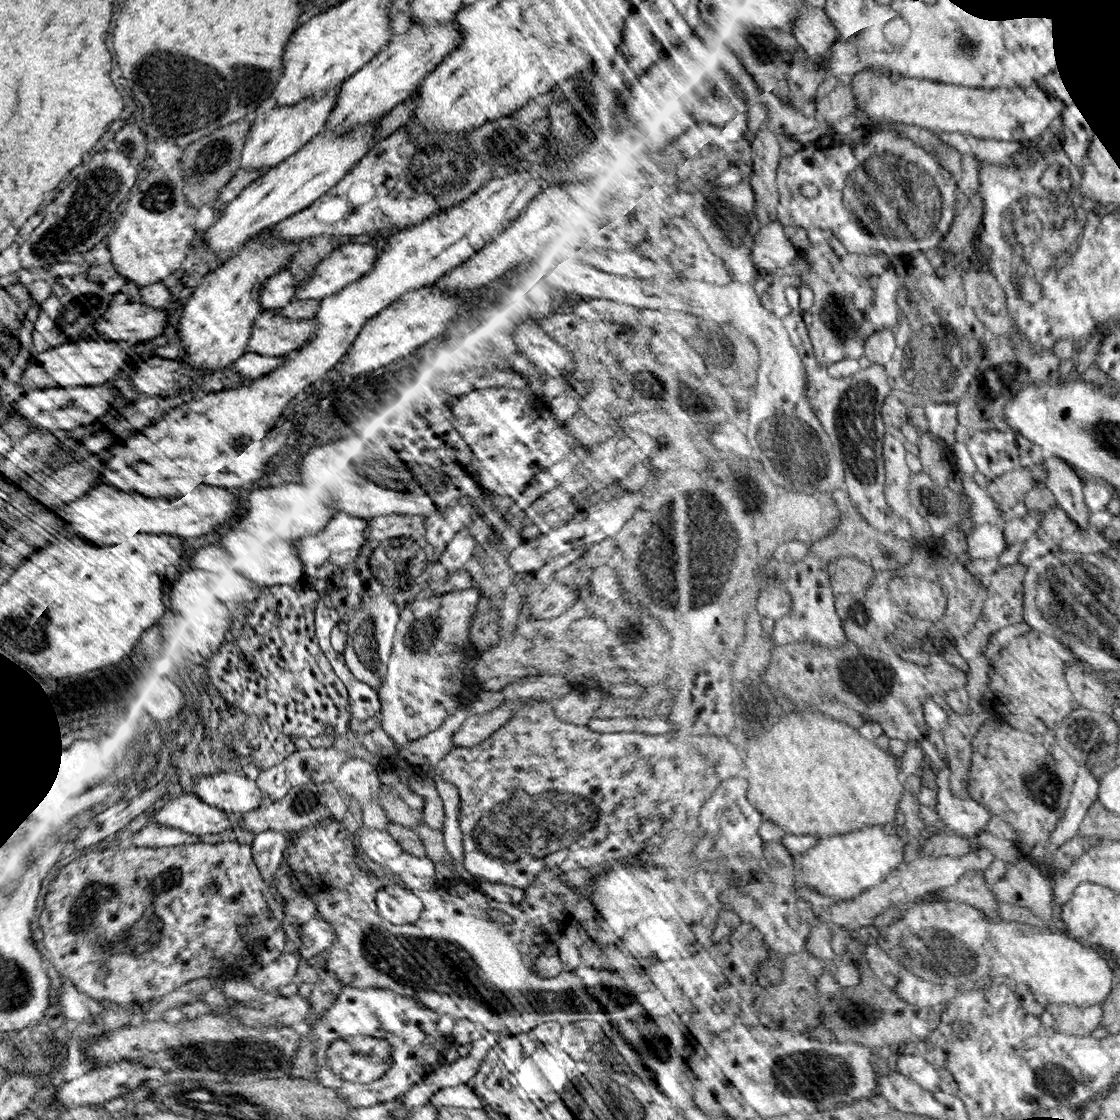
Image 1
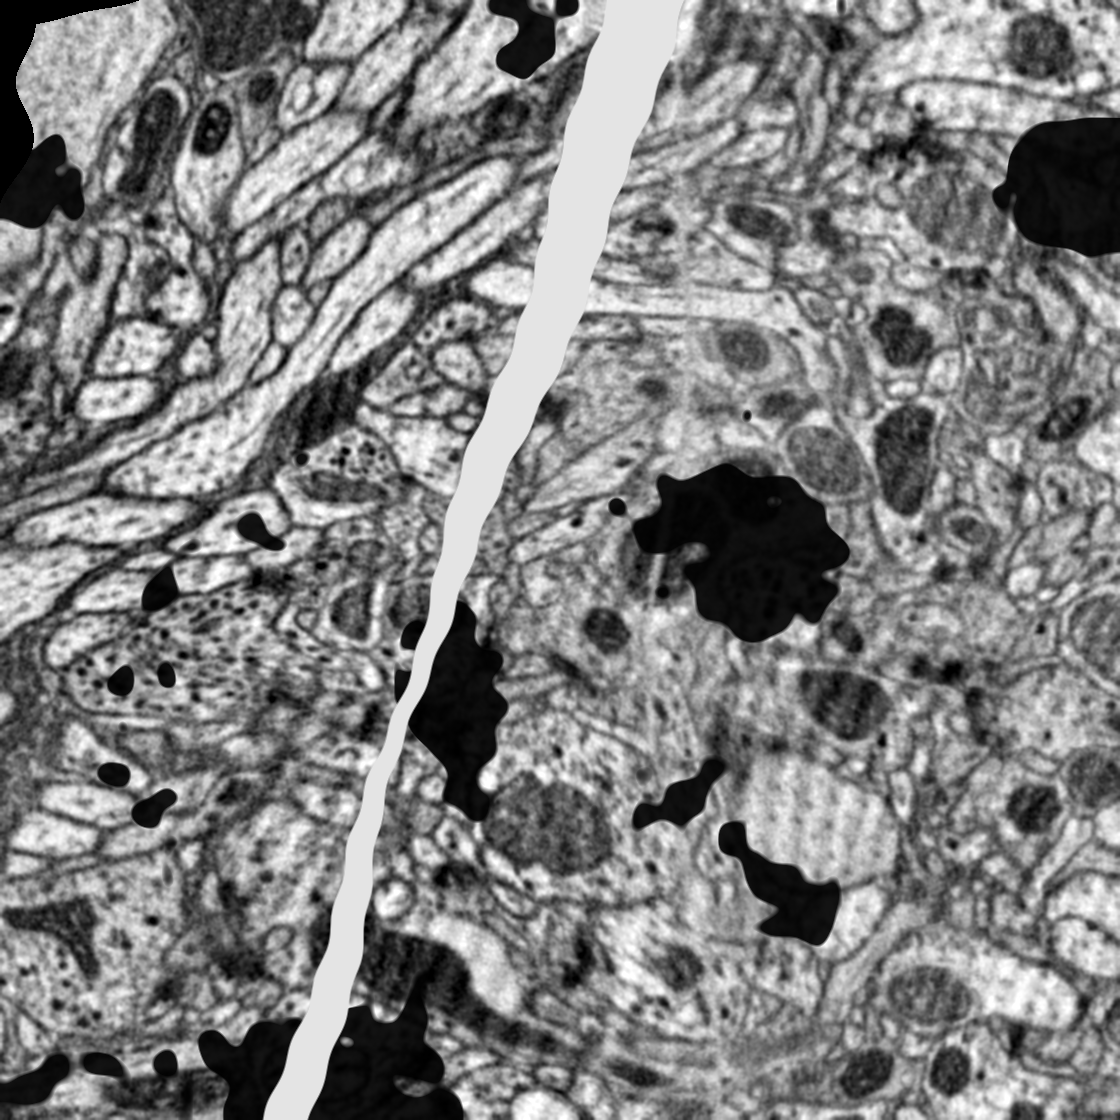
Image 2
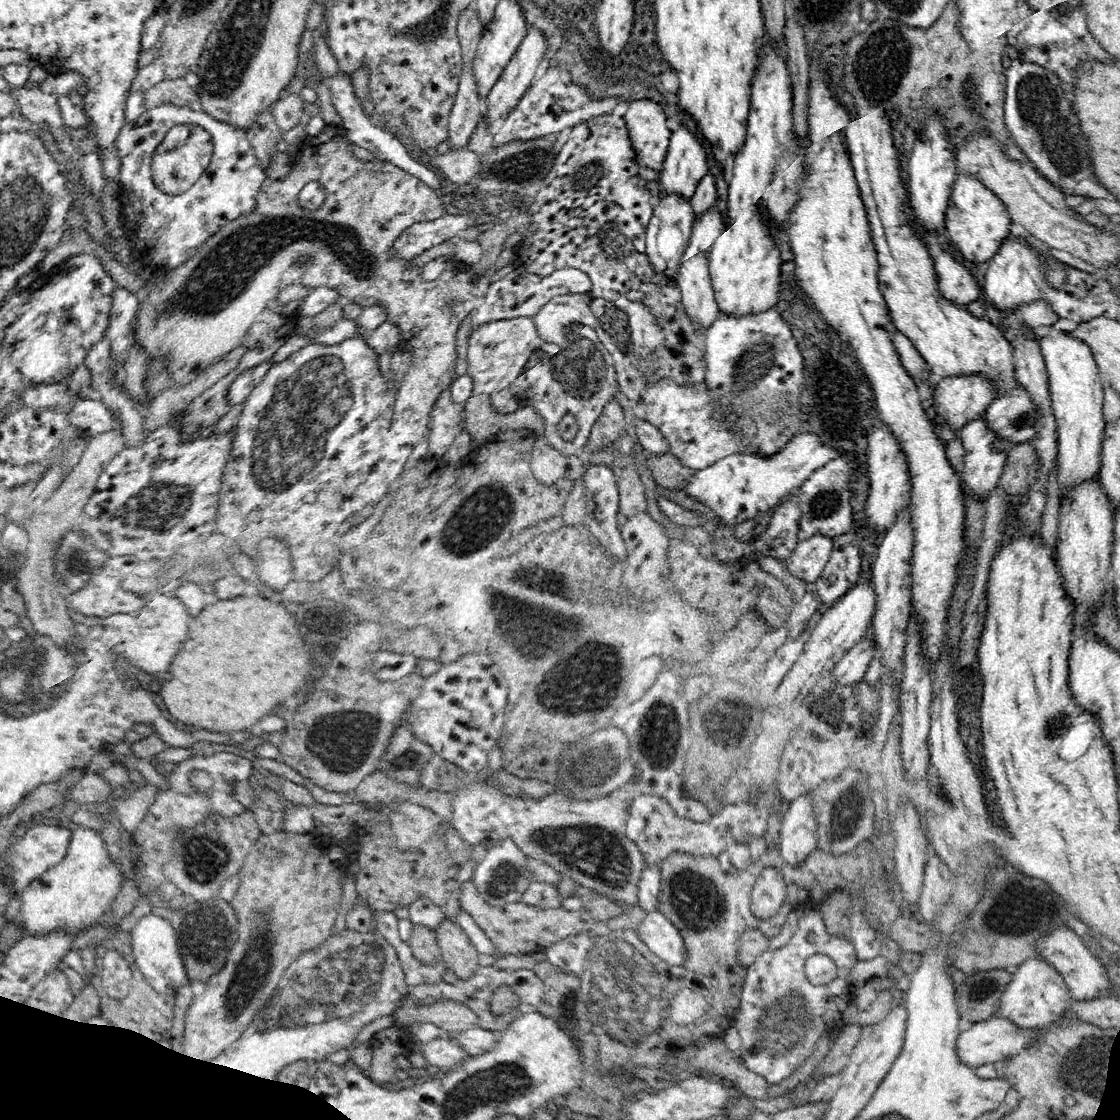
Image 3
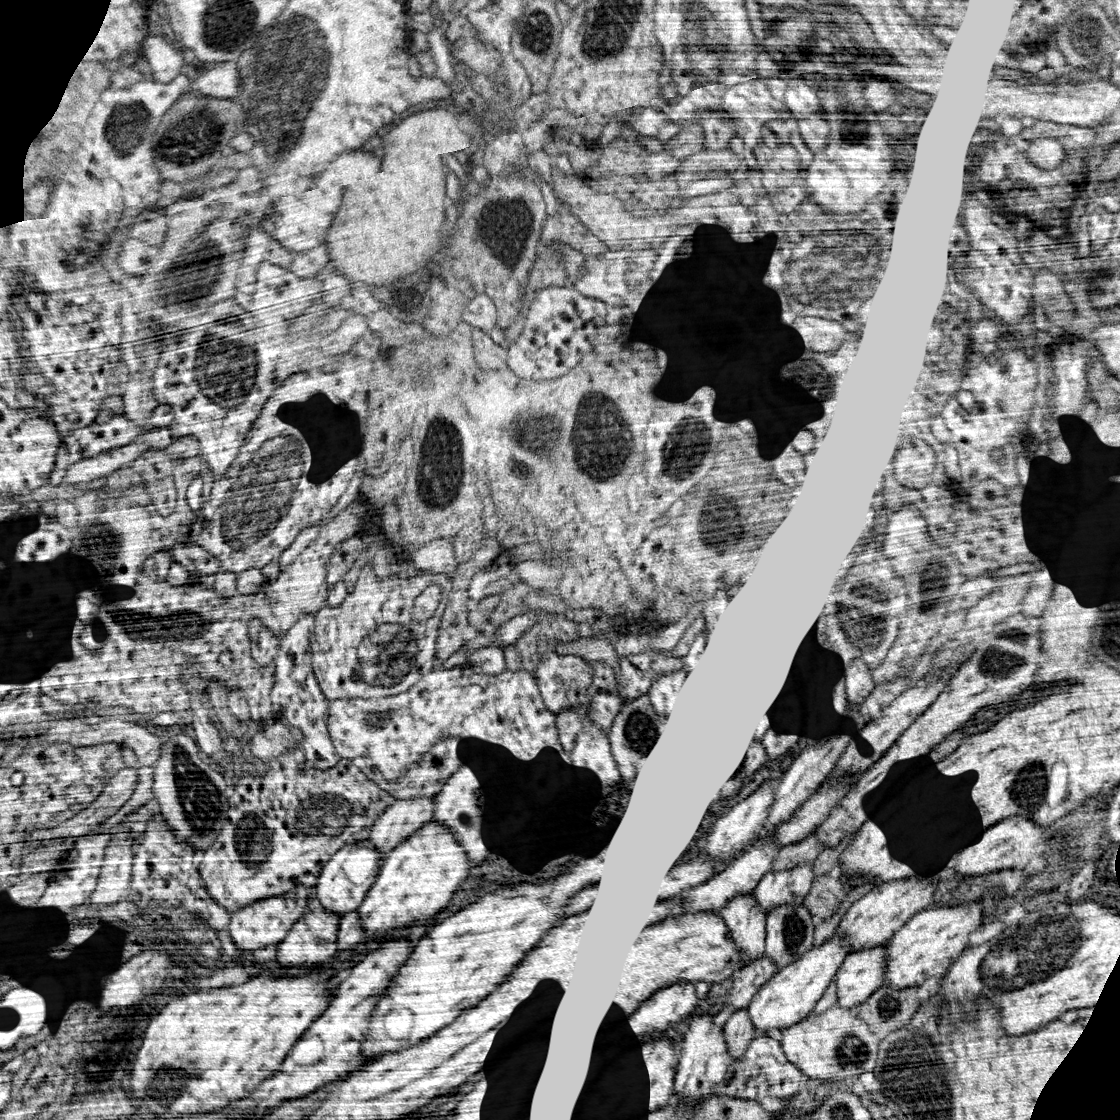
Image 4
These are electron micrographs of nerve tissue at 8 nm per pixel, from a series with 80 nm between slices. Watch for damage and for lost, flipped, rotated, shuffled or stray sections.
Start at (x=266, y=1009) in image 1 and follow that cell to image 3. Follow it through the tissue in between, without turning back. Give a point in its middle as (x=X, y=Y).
(x=264, y=134)

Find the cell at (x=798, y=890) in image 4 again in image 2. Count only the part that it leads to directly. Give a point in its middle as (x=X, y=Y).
(x=333, y=256)

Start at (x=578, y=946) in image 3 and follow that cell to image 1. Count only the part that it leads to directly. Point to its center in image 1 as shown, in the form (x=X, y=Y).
(x=942, y=420)

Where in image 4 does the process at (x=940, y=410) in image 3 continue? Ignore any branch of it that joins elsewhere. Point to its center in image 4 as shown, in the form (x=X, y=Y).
(x=744, y=917)

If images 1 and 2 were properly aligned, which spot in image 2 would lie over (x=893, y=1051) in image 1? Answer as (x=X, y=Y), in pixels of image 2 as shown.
(x=894, y=1106)

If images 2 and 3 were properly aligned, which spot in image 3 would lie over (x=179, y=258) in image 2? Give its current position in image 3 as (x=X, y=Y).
(x=1048, y=302)

